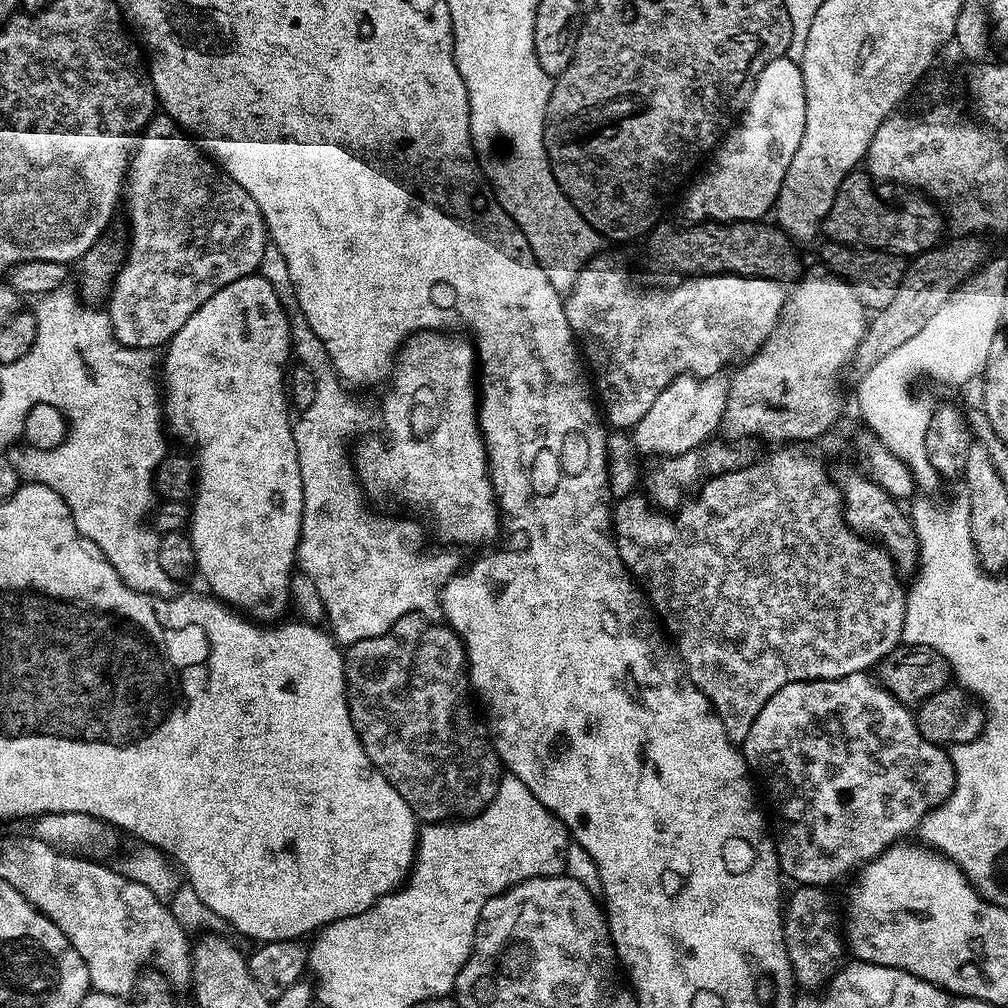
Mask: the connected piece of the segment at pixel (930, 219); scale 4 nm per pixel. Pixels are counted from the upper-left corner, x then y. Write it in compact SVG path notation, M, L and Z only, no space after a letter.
M857 170L845 178L822 225L823 235L828 235L829 241L873 250L887 250L904 258L915 258L929 248L937 247L941 239L942 212L931 199L912 194L909 195L912 196L909 200L901 202L900 208L887 208L876 197L872 187L874 184L867 171Z

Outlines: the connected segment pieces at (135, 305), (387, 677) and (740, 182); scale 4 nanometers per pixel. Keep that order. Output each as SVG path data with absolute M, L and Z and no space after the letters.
M167 114L153 115L135 145L126 174L126 202L127 198L128 224L132 227L132 241L130 239L127 241L124 264L120 267L120 273L116 275L116 280L112 283L111 292L108 293L106 311L112 323L112 334L118 342L122 342L127 348L160 350L167 345L169 340L174 338L174 334L178 334L178 330L182 330L182 326L186 326L190 314L194 314L194 310L198 310L198 306L202 306L214 294L220 292L222 286L229 285L230 282L237 281L238 278L253 275L259 269L262 254L265 253L265 246L268 243L267 228L254 198L251 198L250 194L242 189L242 186L234 182L209 159L198 147L197 141Z
M403 616L386 630L386 634L378 634L378 638L366 638L362 642L354 642L347 645L344 652L344 680L348 683L348 709L350 718L354 722L354 730L370 758L374 762L376 769L388 779L402 794L402 798L410 806L410 810L416 815L420 822L451 822L457 818L467 818L475 816L478 811L479 802L487 802L494 795L493 781L483 780L476 776L476 764L483 760L493 759L494 749L489 733L483 727L476 725L476 716L472 713L473 701L470 699L470 685L468 683L468 674L466 671L466 661L464 658L464 643L457 638L456 633L448 627L447 623L430 620L426 616Z
M787 55L779 56L774 62L770 62L770 66L766 66L766 70L762 70L762 74L758 74L758 82L754 86L754 90L750 94L750 102L740 113L734 127L721 139L718 147L715 149L716 164L712 164L700 176L700 181L693 186L688 192L688 197L684 200L684 212L692 222L735 222L737 220L755 220L761 218L773 211L776 195L782 186L782 178L786 178L786 170L790 166L790 158L794 158L794 150L798 150L798 142L802 142L802 130L806 126L806 94L804 93L804 83L802 82L802 74L800 73L800 65L795 59L789 58Z

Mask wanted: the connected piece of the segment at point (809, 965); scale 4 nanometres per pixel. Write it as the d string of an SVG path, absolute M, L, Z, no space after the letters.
M800 886L792 897L787 897L782 908L784 941L792 974L804 990L820 990L832 979L846 956L846 941L842 935L842 916L836 913L832 900L820 886Z

